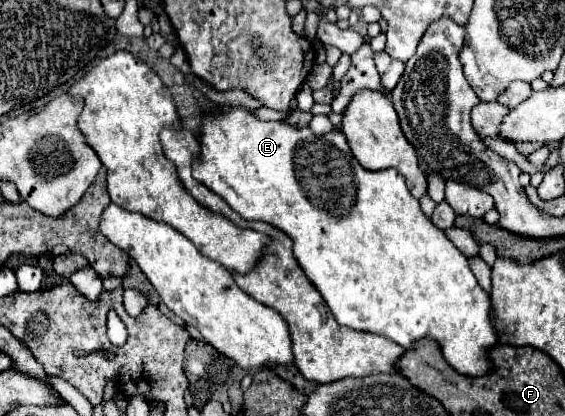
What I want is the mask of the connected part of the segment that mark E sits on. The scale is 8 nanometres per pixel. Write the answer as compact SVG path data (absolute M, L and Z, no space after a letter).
M241 106L231 108L229 114L219 112L219 114L205 116L201 120L199 144L201 144L199 156L191 164L195 180L199 180L207 188L211 188L215 194L219 194L243 218L247 218L247 220L263 220L263 222L283 230L293 240L293 254L295 254L299 266L303 268L305 276L319 290L319 294L323 296L323 300L327 302L329 310L333 312L333 316L337 318L337 322L341 326L349 326L349 328L355 328L355 330L361 330L361 332L375 332L375 334L387 336L389 340L395 340L405 350L413 348L415 340L419 340L423 336L431 336L431 338L435 338L441 344L445 360L449 360L449 364L457 372L469 374L469 376L479 376L479 372L487 372L487 364L483 364L483 348L489 348L491 344L497 342L495 330L493 330L491 320L489 320L489 306L491 306L489 294L477 284L477 280L475 280L475 276L473 276L473 272L469 268L469 260L455 248L455 244L445 236L445 232L439 230L421 212L419 200L411 196L409 188L405 186L405 178L399 172L395 172L395 170L379 170L379 172L365 170L355 160L355 156L351 154L349 144L345 140L345 134L339 132L339 130L331 130L327 134L315 136L309 126L295 128L289 122L261 122L253 114L253 110L241 108Z

